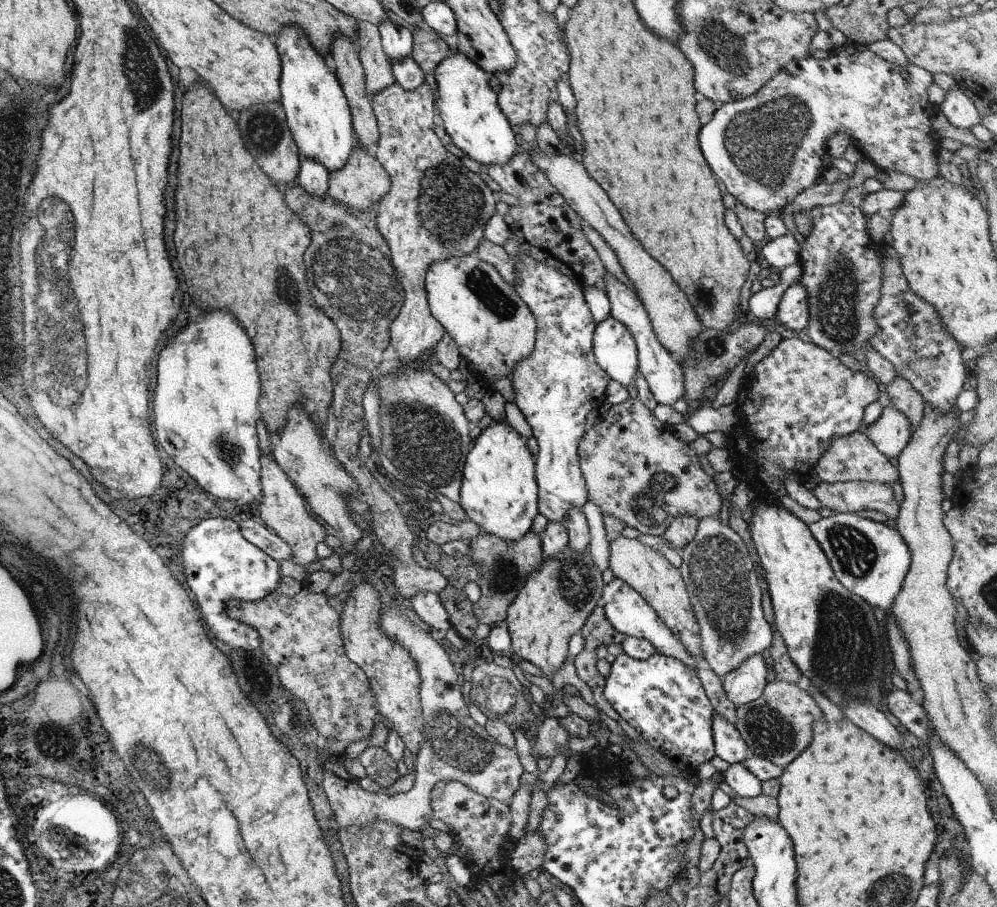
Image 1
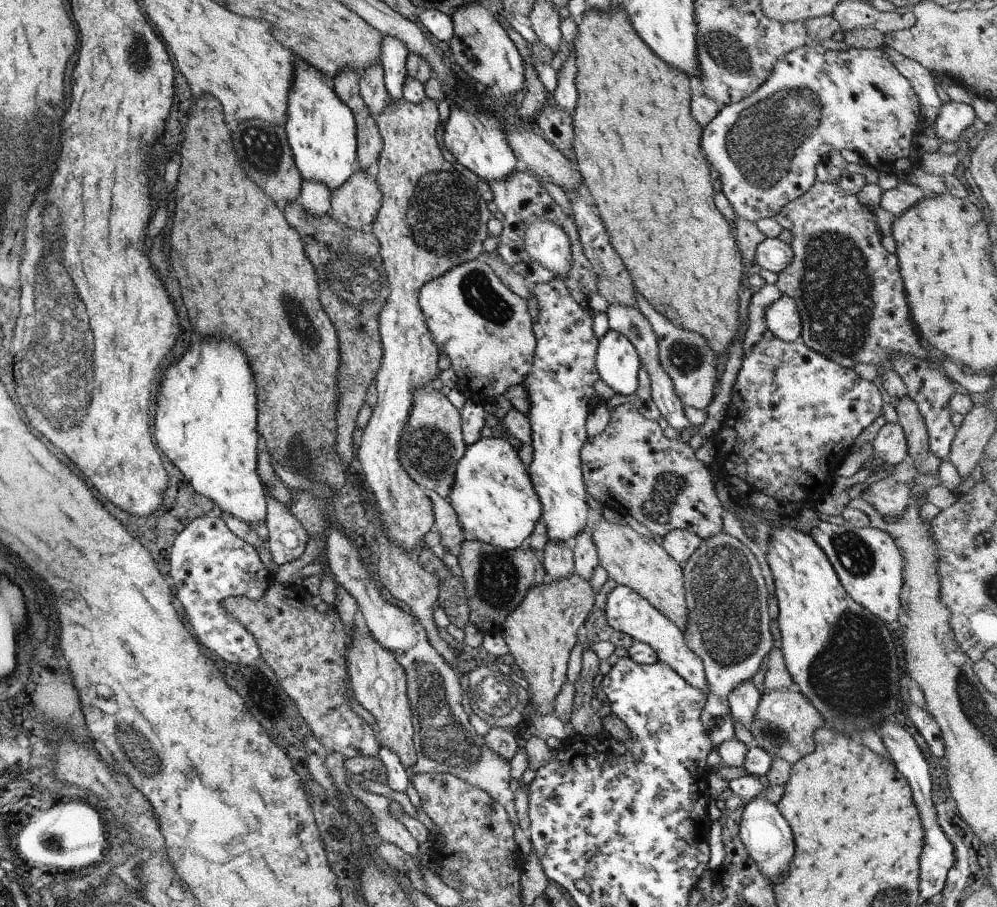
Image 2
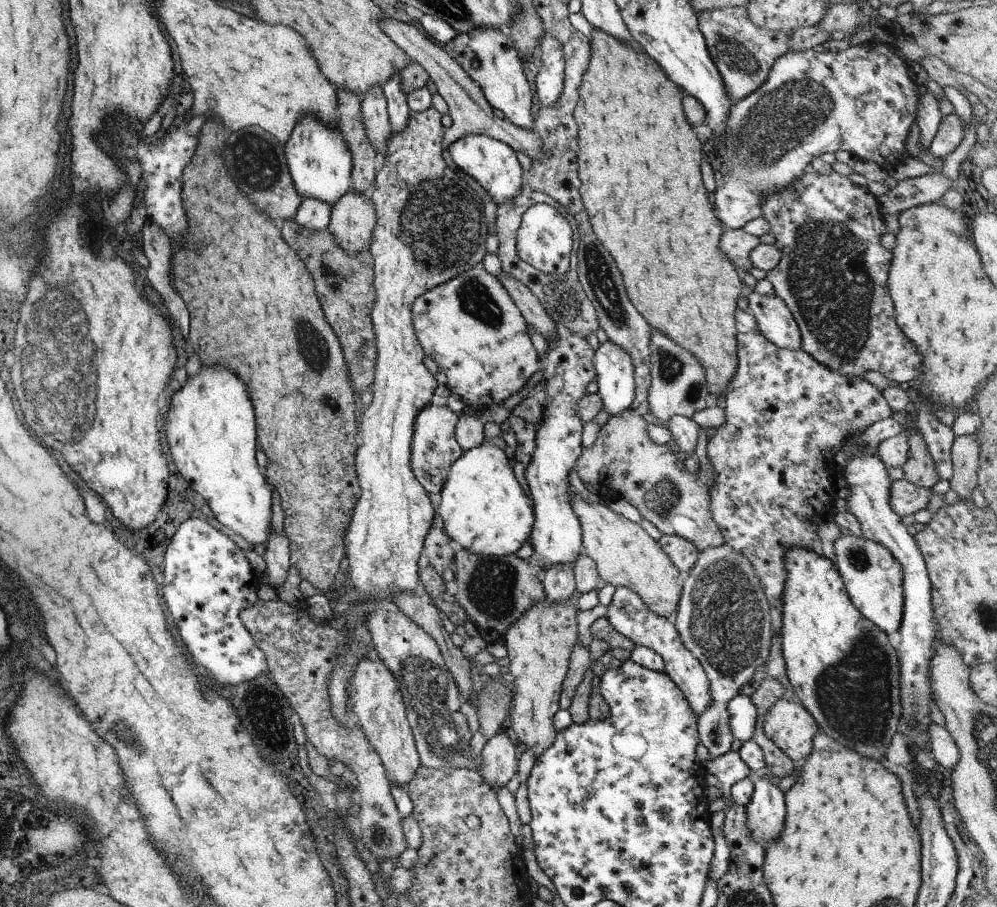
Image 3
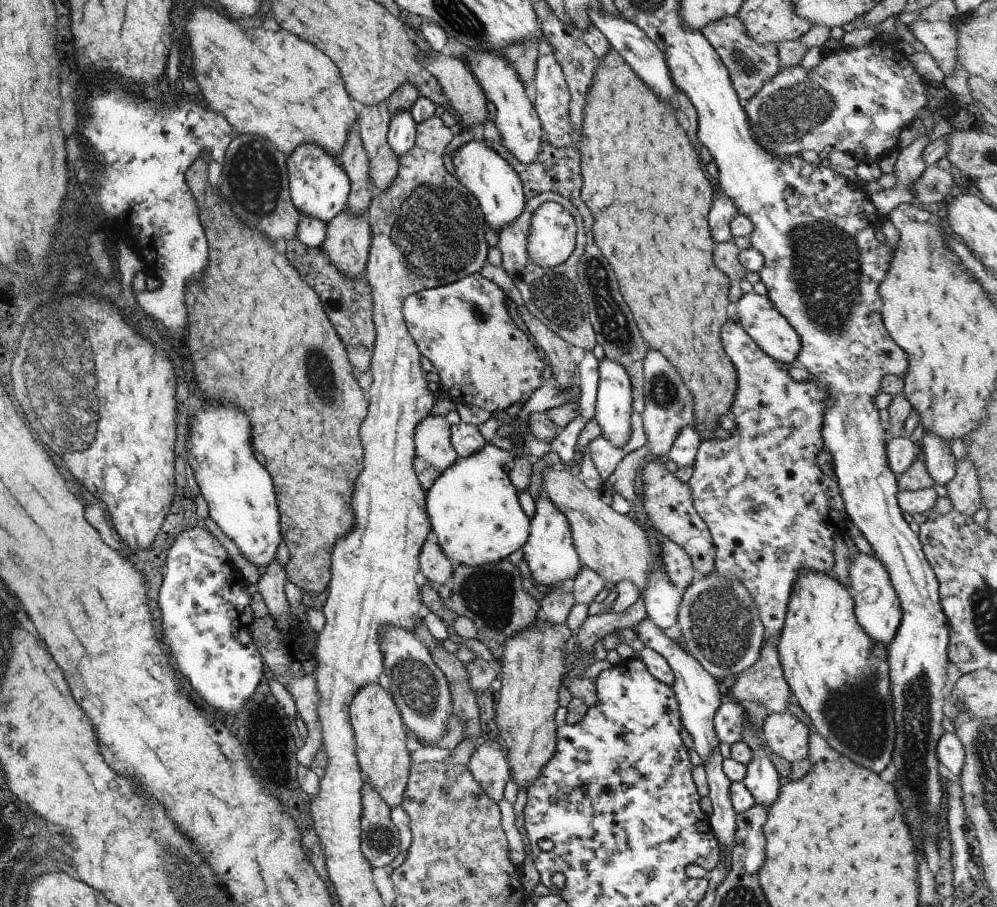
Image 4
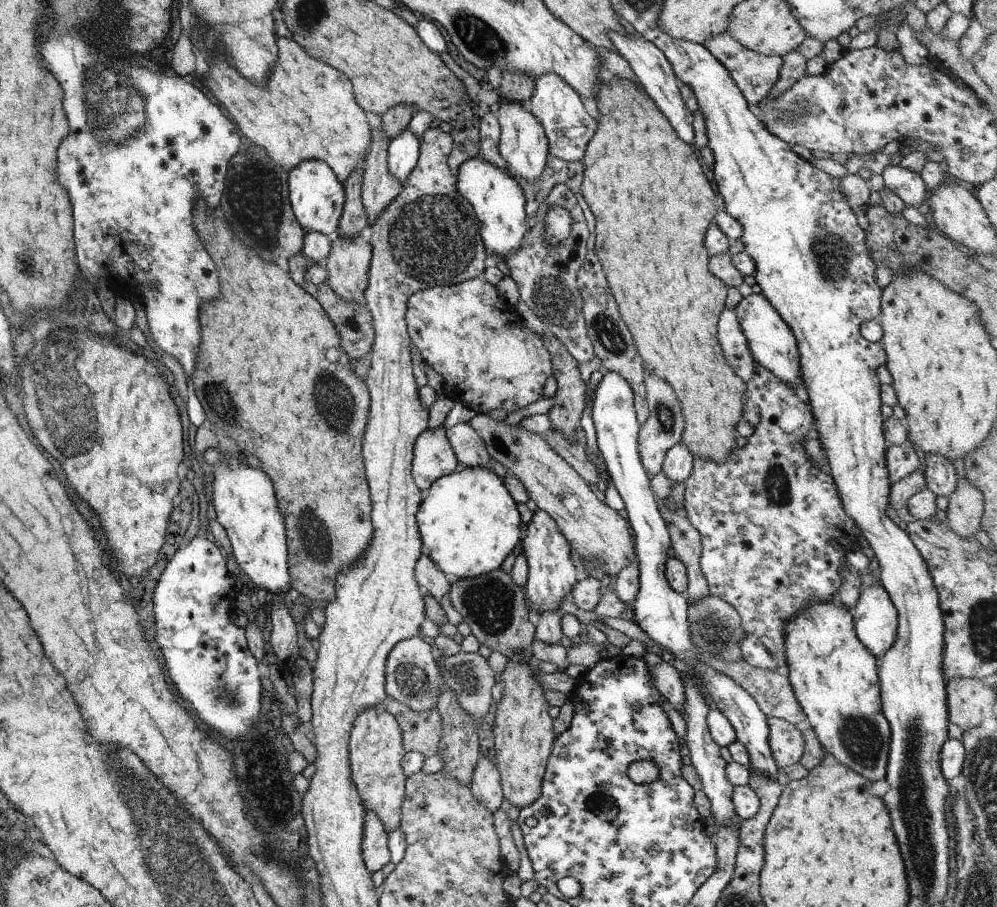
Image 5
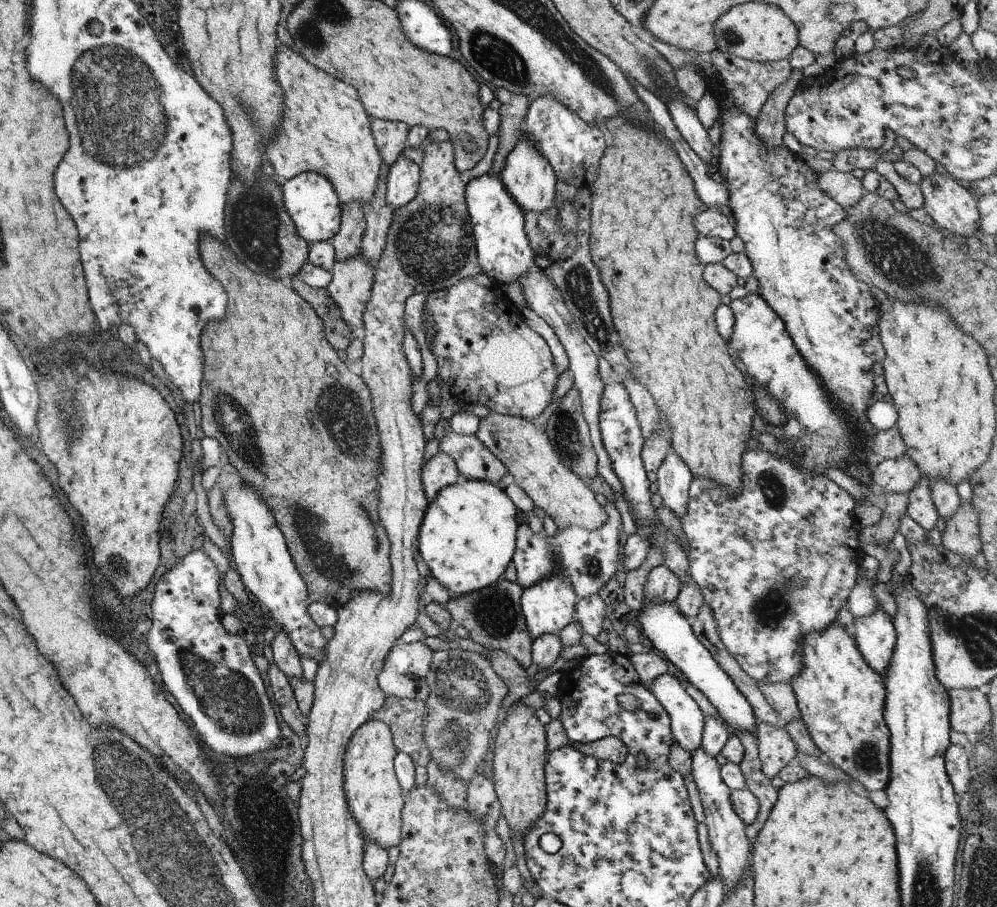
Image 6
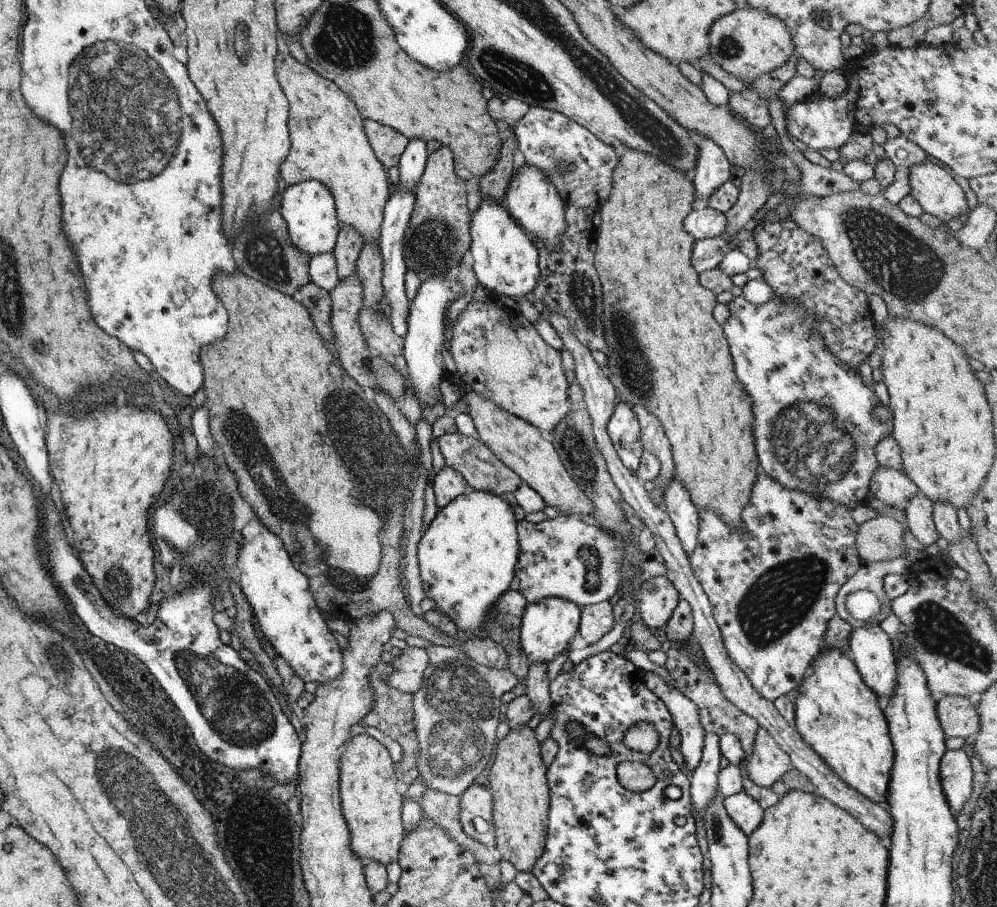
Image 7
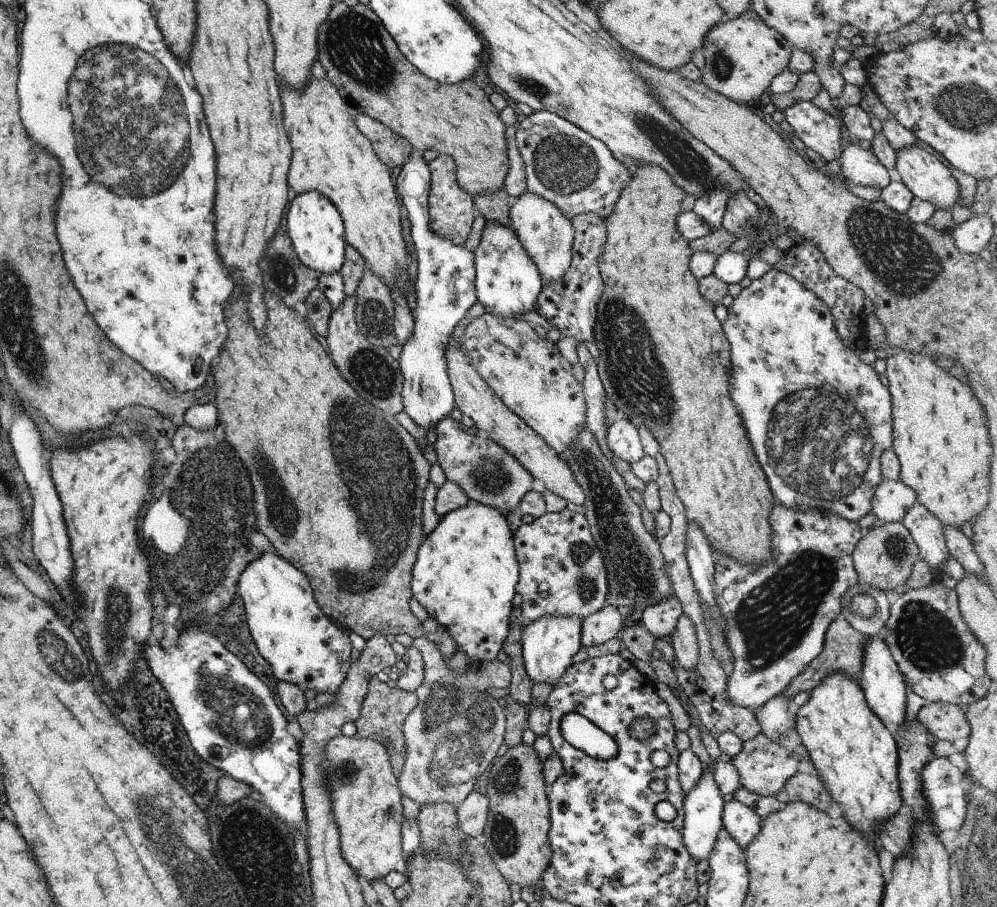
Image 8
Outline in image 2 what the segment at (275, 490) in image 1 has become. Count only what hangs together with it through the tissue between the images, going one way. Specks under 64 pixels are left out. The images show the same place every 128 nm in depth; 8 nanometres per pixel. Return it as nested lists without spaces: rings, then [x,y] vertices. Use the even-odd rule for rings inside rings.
[[[263,486],[266,494],[266,515],[262,525],[265,547],[275,564],[285,564],[303,554],[308,534],[291,514],[288,504],[275,500]]]

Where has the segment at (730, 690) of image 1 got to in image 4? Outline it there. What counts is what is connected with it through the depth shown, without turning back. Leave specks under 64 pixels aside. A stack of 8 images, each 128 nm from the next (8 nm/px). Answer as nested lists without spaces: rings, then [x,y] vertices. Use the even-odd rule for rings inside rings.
[[[729,696],[727,702],[721,702],[713,717],[713,726],[718,742],[732,745],[742,740],[742,731],[746,716],[739,702],[734,702]]]

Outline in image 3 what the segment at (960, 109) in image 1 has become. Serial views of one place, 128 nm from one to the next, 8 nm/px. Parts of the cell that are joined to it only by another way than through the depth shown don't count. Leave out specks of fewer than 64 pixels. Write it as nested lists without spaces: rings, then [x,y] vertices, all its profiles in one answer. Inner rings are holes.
[[[954,112],[942,116],[938,129],[930,140],[929,152],[934,157],[943,159],[945,154],[950,154],[961,142],[963,136],[962,121]]]

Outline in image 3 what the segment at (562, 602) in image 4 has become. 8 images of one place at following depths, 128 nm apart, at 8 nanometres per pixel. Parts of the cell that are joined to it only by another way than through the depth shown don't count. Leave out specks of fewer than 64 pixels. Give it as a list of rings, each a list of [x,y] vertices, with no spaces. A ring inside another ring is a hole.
[[[561,563],[547,567],[540,577],[545,599],[549,602],[566,601],[575,593],[576,586],[571,564]]]

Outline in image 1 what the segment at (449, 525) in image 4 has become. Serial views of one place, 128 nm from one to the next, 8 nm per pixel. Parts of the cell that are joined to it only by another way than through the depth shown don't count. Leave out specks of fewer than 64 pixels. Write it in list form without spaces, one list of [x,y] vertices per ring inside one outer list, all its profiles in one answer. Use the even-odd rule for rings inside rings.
[[[491,421],[491,424],[485,430],[481,430],[479,436],[471,443],[462,469],[458,504],[465,512],[467,520],[481,529],[483,533],[509,542],[521,540],[523,534],[527,534],[531,529],[533,519],[538,514],[534,457],[527,450],[525,443],[525,440],[507,424]]]

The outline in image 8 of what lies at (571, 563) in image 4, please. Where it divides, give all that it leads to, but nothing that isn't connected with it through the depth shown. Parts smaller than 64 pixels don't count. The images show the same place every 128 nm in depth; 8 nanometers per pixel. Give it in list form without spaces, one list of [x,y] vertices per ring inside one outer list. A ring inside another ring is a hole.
[[[546,614],[534,621],[525,622],[520,636],[522,661],[525,672],[533,684],[549,683],[551,688],[571,664],[571,656],[580,650],[580,624],[577,615]]]

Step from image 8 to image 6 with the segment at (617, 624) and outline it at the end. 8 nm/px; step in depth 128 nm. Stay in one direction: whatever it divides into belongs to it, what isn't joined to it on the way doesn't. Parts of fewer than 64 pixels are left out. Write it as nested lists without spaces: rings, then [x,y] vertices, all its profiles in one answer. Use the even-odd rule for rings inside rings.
[[[597,593],[578,599],[575,603],[573,618],[581,625],[583,632],[595,639],[601,632],[601,620],[606,607]]]

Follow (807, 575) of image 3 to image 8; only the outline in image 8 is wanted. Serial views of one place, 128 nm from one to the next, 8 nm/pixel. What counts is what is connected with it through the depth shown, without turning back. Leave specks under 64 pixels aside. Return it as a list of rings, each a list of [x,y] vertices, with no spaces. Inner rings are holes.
[[[835,671],[824,676],[809,692],[808,700],[794,708],[793,729],[802,741],[810,762],[831,798],[842,810],[843,818],[864,834],[874,832],[874,824],[895,814],[902,805],[897,780],[896,743],[881,719],[867,706],[858,681]]]

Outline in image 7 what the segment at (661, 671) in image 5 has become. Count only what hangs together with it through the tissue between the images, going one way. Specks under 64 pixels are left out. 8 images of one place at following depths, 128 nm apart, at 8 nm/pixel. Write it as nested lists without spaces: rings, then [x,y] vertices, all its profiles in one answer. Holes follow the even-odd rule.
[[[651,671],[644,672],[644,683],[670,712],[672,726],[679,733],[678,749],[685,768],[693,771],[700,759],[705,733],[699,722],[695,704],[676,687],[666,684],[659,675]]]

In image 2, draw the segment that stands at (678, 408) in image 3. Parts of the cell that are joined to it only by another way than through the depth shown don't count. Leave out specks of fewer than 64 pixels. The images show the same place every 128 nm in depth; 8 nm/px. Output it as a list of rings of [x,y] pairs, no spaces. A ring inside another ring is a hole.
[[[634,290],[634,301],[651,325],[658,346],[658,359],[674,384],[674,391],[680,403],[683,407],[692,406],[704,410],[713,398],[713,388],[718,384],[714,350],[699,333],[677,327],[669,322],[650,306],[638,290]]]

